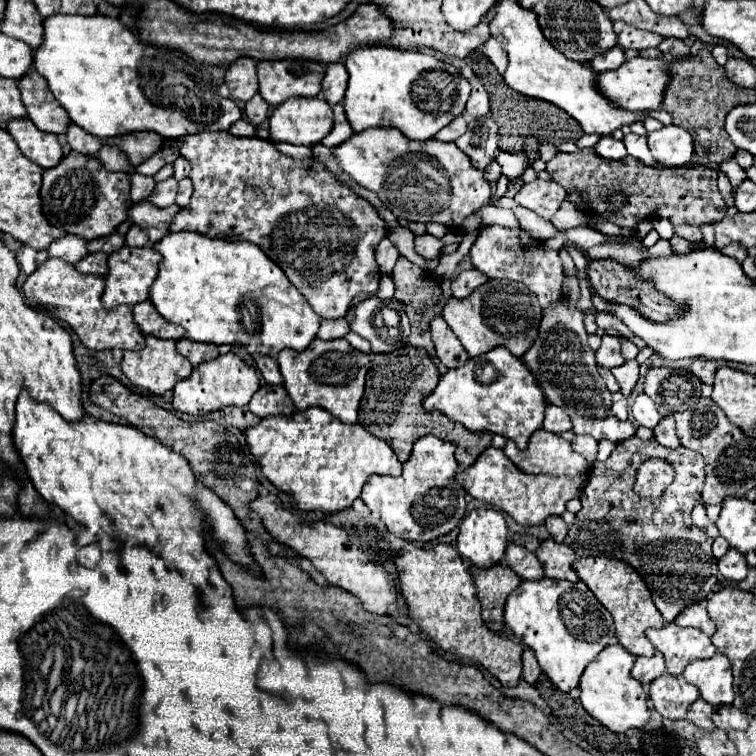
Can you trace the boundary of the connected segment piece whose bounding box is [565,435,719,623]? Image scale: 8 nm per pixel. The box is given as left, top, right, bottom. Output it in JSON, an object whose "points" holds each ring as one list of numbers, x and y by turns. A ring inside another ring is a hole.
{"points":[[633,435,631,439,617,443,607,461,591,467,589,481,581,493,583,509,569,527,565,543,573,547,577,557,601,555,631,565,641,573,645,585,653,593,655,607,663,615,665,623,671,623,679,611,703,601,719,581,717,561,711,553,713,539,691,521,691,511,701,501,703,485,705,461,701,455,685,447,667,449,655,439,643,441],[645,457,661,457,675,469,673,483,657,499,639,497,633,491,637,469]]}

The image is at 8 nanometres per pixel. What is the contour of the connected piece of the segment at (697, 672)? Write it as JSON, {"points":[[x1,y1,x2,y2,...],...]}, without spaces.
{"points":[[715,653,709,659,699,659,687,665,683,671,683,677,695,685,701,693,701,697,715,705,731,705,733,703,733,675,731,675,731,663,725,655]]}

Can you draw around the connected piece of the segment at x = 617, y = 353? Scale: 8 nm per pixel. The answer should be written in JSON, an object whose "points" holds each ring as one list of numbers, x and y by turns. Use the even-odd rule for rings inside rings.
{"points":[[611,335,603,337,603,343,601,343,599,351,595,353,595,357,597,357,597,363,607,369,613,369,613,367,619,367,625,363,625,359,621,355,621,343,619,343,619,339,615,339]]}

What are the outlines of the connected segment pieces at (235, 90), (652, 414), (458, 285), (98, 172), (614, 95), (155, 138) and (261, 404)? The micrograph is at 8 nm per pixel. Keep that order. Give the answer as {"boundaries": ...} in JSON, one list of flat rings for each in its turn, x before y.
{"boundaries":[[[241,57,227,67,225,85,231,91,231,97,237,101,249,101,257,93,257,75,255,75,255,59]],[[645,393,637,395,637,399,635,399,633,407,631,407,631,413,633,413,633,417,635,417,635,421,639,425,649,427,649,429,653,429,659,423,659,419,661,419,661,415,659,415,653,399,649,399]],[[471,269,471,271,463,271,459,277,453,279,451,283,451,291,453,291,453,297,455,299,465,299,469,297,481,283,485,283,487,277,483,277,477,269]],[[71,151,57,167,43,173,43,215,51,225,79,235,85,241,107,237,127,219,127,211,131,207,129,187,131,179,127,173,107,171,97,157]],[[635,57,629,59,625,67,619,67,617,71,601,73,599,85,601,85,601,93,607,93,613,99,613,103,617,103,619,107,625,107,629,111,653,111,659,109,663,103,669,77,671,71,667,71,667,61]],[[133,133,133,135,127,135,127,149,121,149,121,151,125,151,131,163,137,167,143,161,147,161,151,155,155,155,161,145,163,145,163,139,159,135]],[[261,385,249,401,249,411,259,417,293,415,295,407,283,385]]]}

